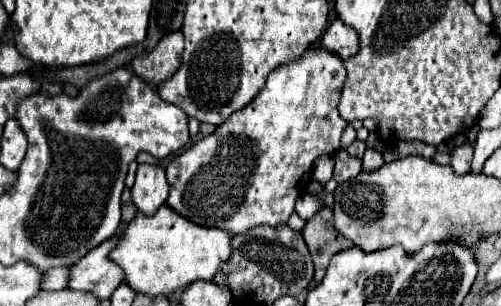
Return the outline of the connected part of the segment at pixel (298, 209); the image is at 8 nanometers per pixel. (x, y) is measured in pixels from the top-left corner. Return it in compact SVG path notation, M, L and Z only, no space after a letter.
M305 193L303 197L299 197L299 201L295 203L295 212L304 220L309 220L324 205L319 199Z

